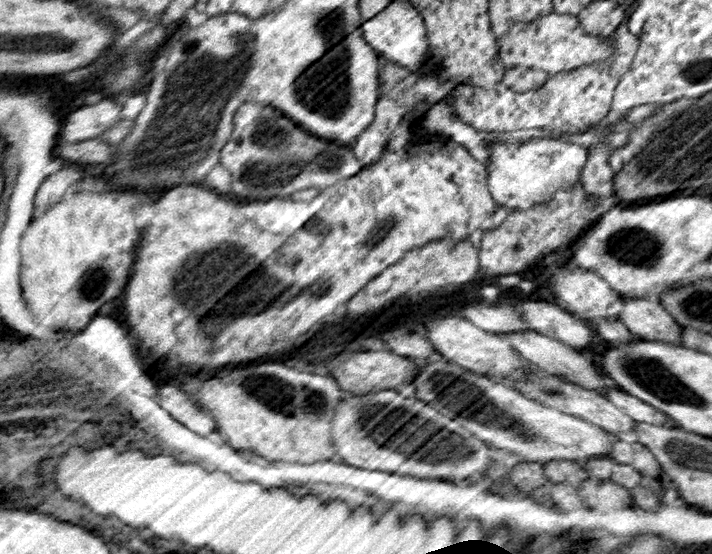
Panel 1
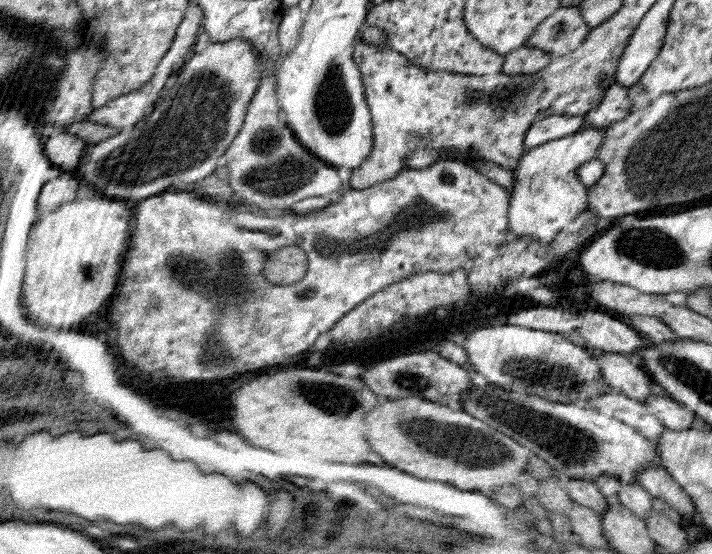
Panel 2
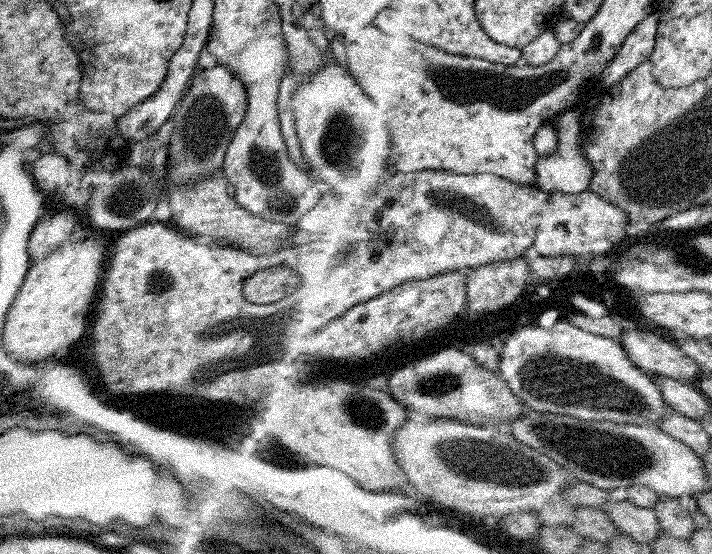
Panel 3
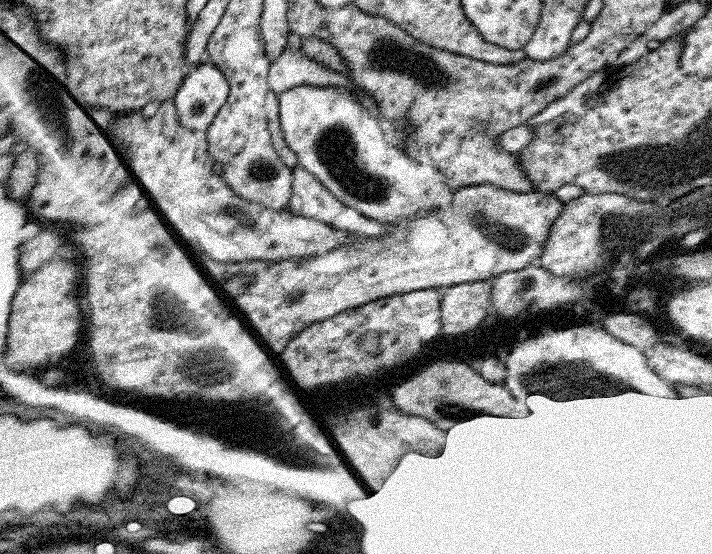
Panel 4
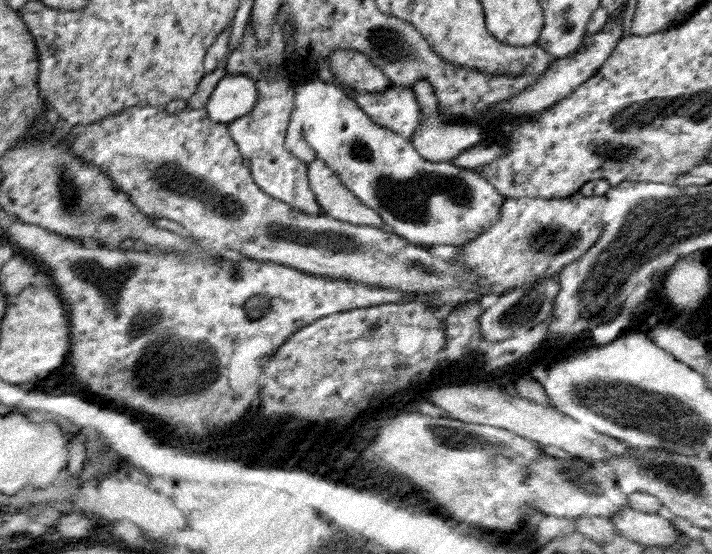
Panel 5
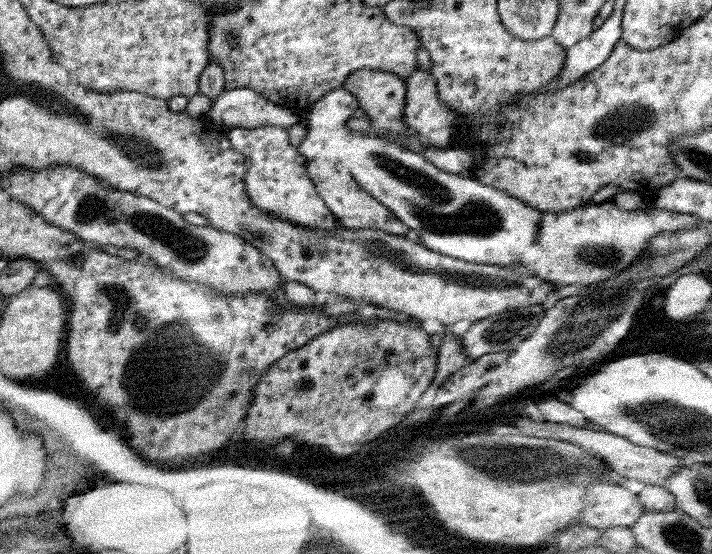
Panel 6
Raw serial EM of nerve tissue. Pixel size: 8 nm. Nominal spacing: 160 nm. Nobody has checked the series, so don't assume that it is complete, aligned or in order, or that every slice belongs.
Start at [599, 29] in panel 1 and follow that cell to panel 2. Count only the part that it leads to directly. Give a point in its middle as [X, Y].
[605, 3]

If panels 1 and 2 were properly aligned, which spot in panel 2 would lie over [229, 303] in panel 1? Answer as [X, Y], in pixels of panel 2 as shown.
[232, 298]

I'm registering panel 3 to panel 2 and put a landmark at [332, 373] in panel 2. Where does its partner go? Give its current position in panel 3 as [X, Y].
[331, 369]

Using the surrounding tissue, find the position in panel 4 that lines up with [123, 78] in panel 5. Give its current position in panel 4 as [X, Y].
[112, 69]

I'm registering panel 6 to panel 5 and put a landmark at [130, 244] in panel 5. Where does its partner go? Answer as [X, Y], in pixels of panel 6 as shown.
[139, 236]

